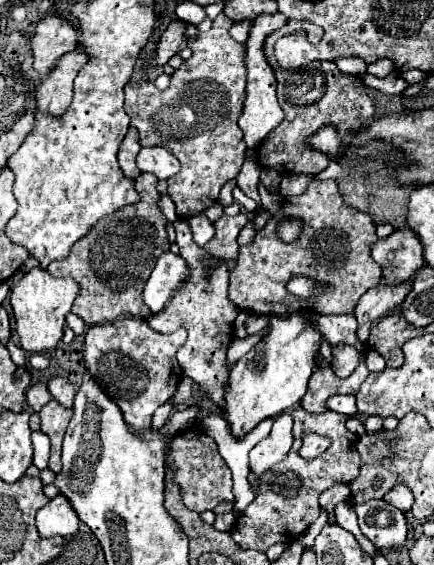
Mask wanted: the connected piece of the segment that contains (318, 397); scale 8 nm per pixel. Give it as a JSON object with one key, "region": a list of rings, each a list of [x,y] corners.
{"region":[[[365,353],[361,355],[361,361],[359,361],[357,369],[355,369],[347,379],[337,379],[329,367],[317,369],[317,371],[311,375],[311,379],[309,379],[309,389],[307,389],[307,393],[303,395],[303,399],[301,399],[301,407],[303,407],[305,411],[309,411],[309,413],[327,411],[327,409],[325,409],[327,397],[339,395],[339,393],[355,395],[367,375],[369,375],[369,371],[367,371],[367,367],[365,367]]]}

